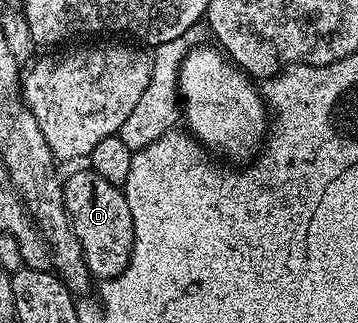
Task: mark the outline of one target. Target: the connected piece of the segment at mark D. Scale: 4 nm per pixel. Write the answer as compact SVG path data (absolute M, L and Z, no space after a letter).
M83 166L79 172L72 173L64 180L62 197L91 277L103 281L119 276L130 265L134 245L132 210L128 210L125 191L119 185L100 178L100 174L89 167Z

